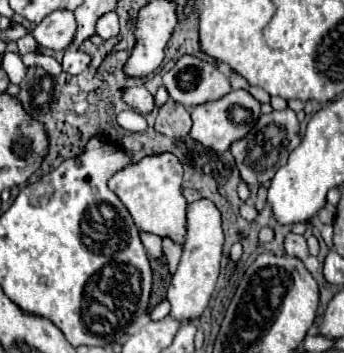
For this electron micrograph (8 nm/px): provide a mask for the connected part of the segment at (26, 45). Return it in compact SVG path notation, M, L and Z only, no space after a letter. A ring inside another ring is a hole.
M27 33L25 37L21 37L21 39L17 41L17 45L19 45L19 53L21 53L21 55L31 53L31 51L37 49L37 41L35 41L35 37L33 37L31 33Z

